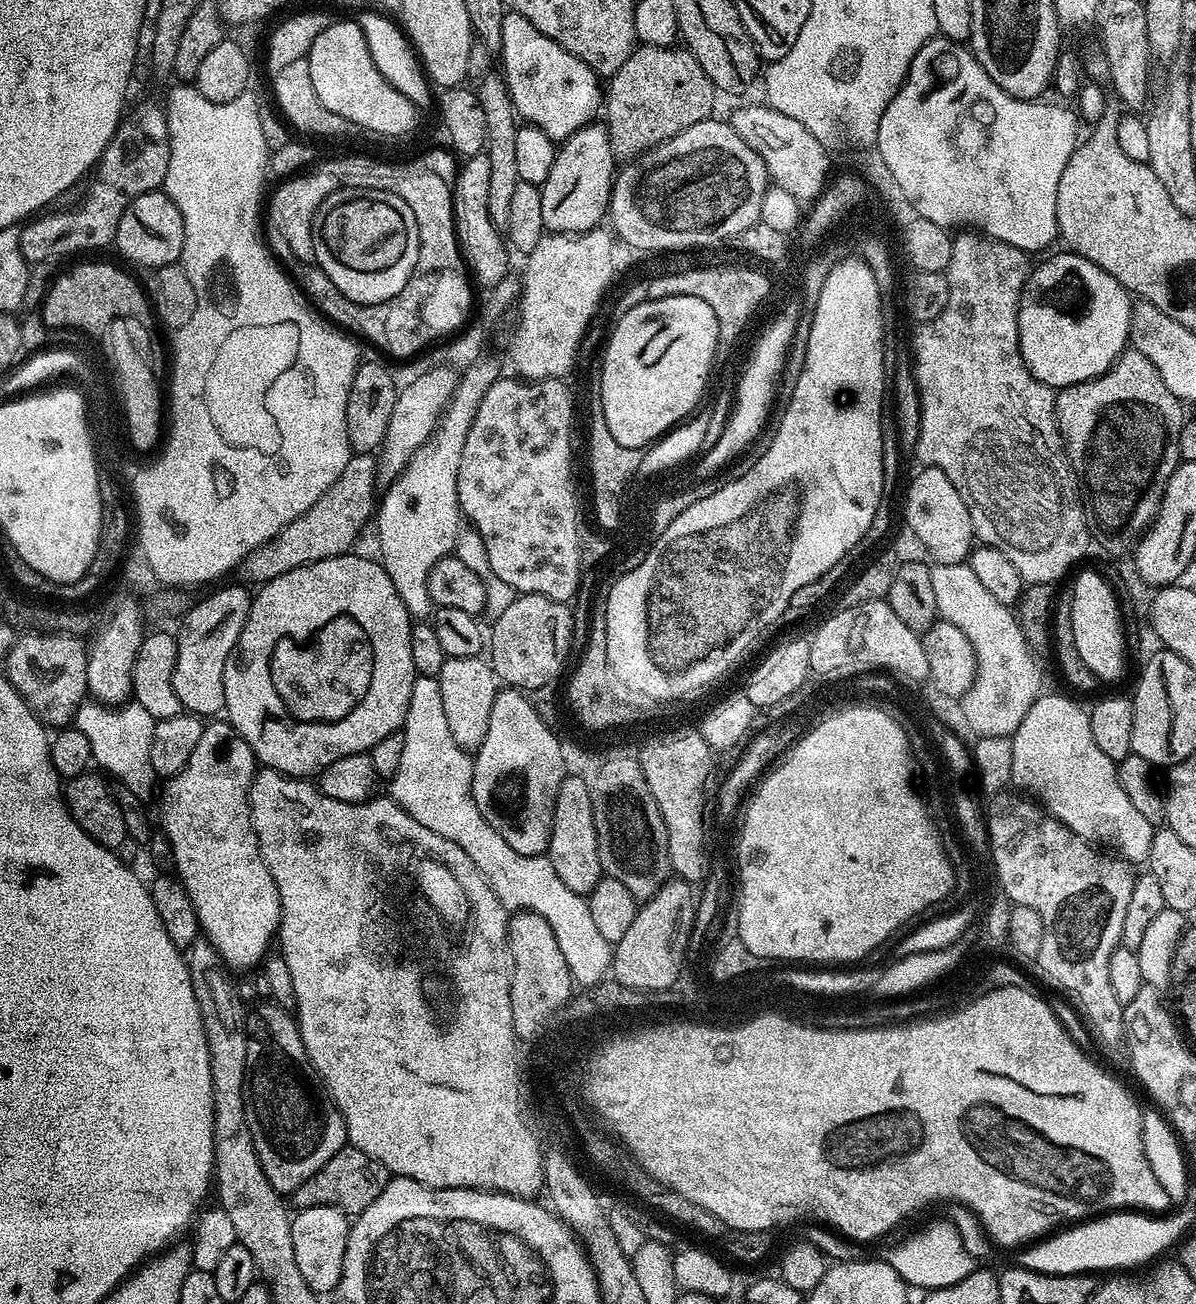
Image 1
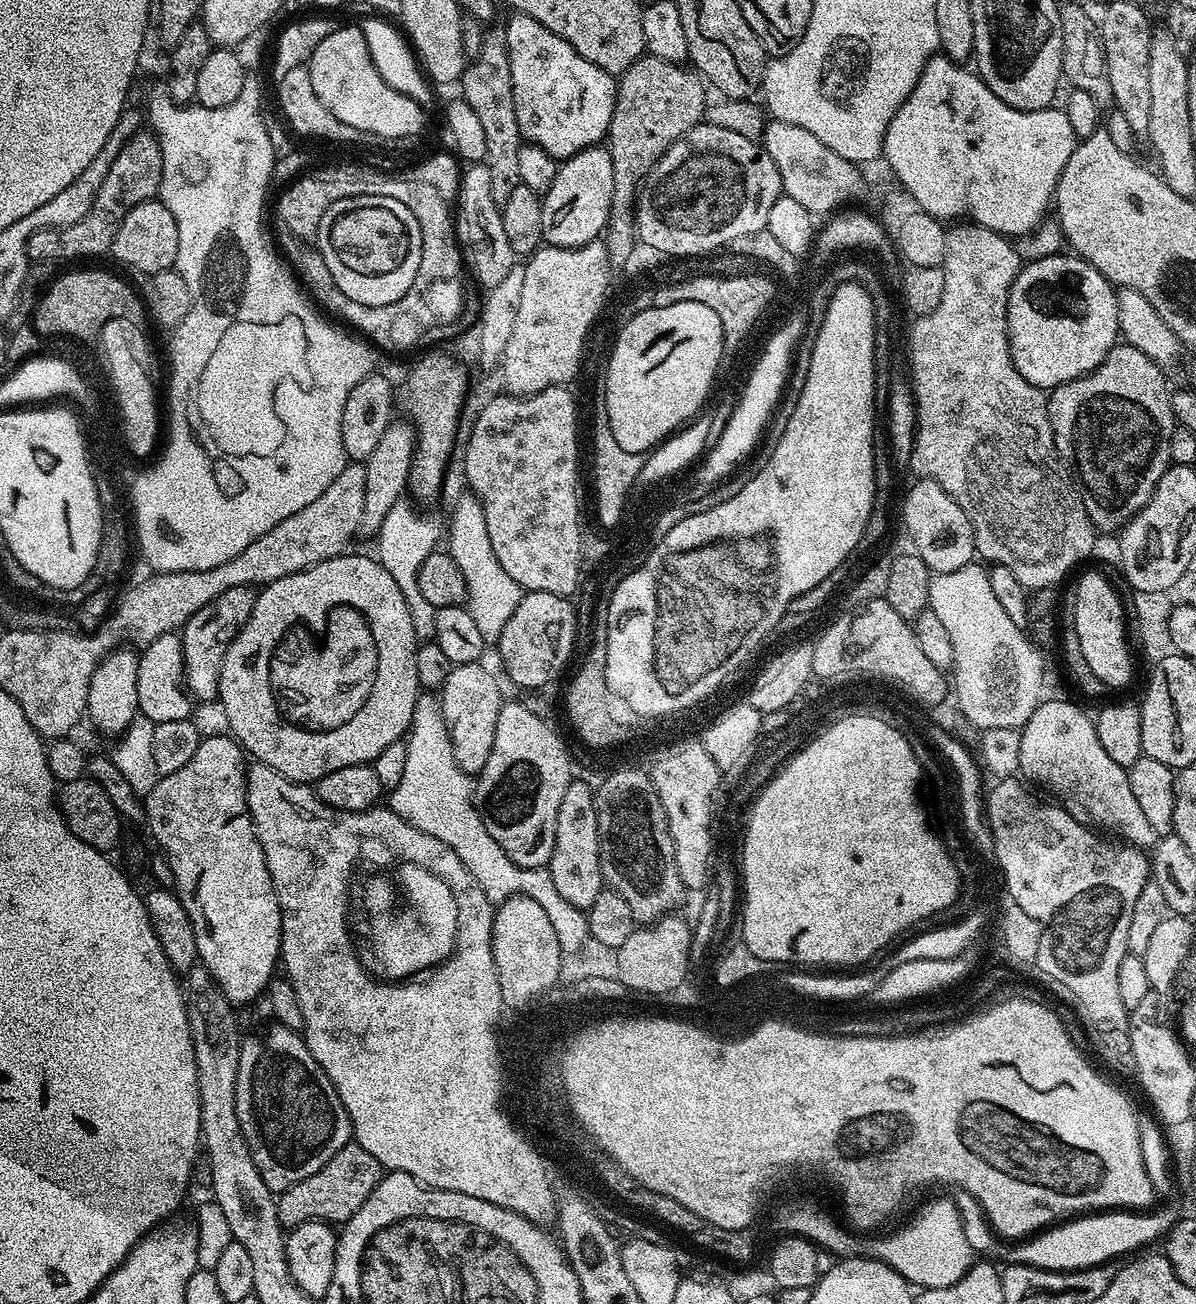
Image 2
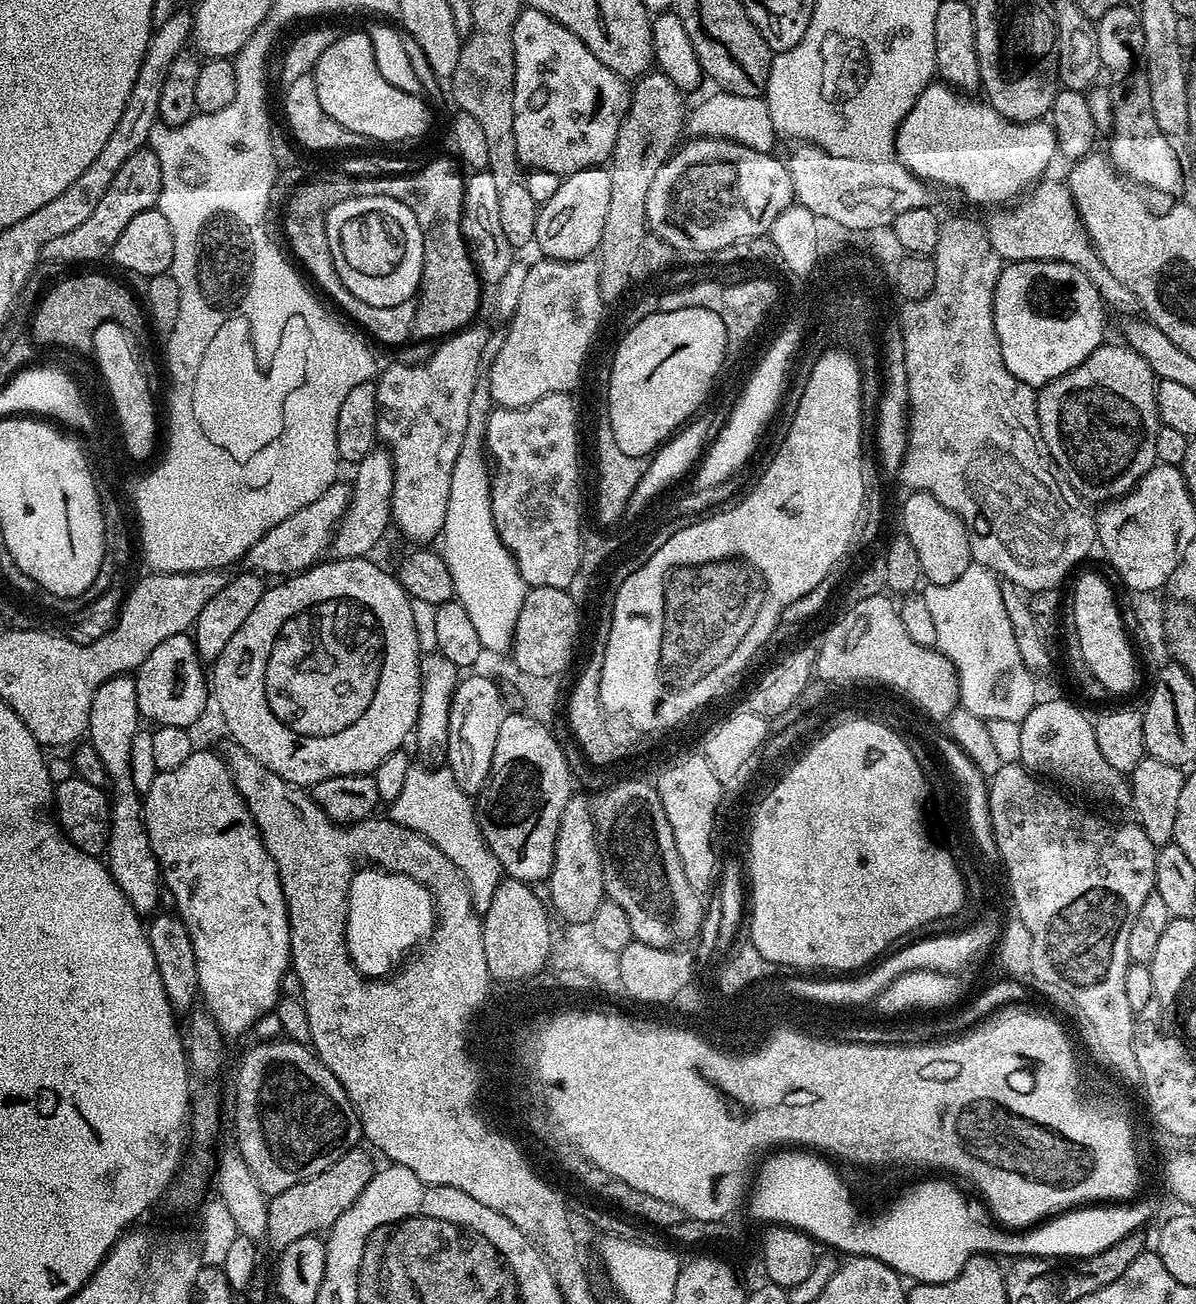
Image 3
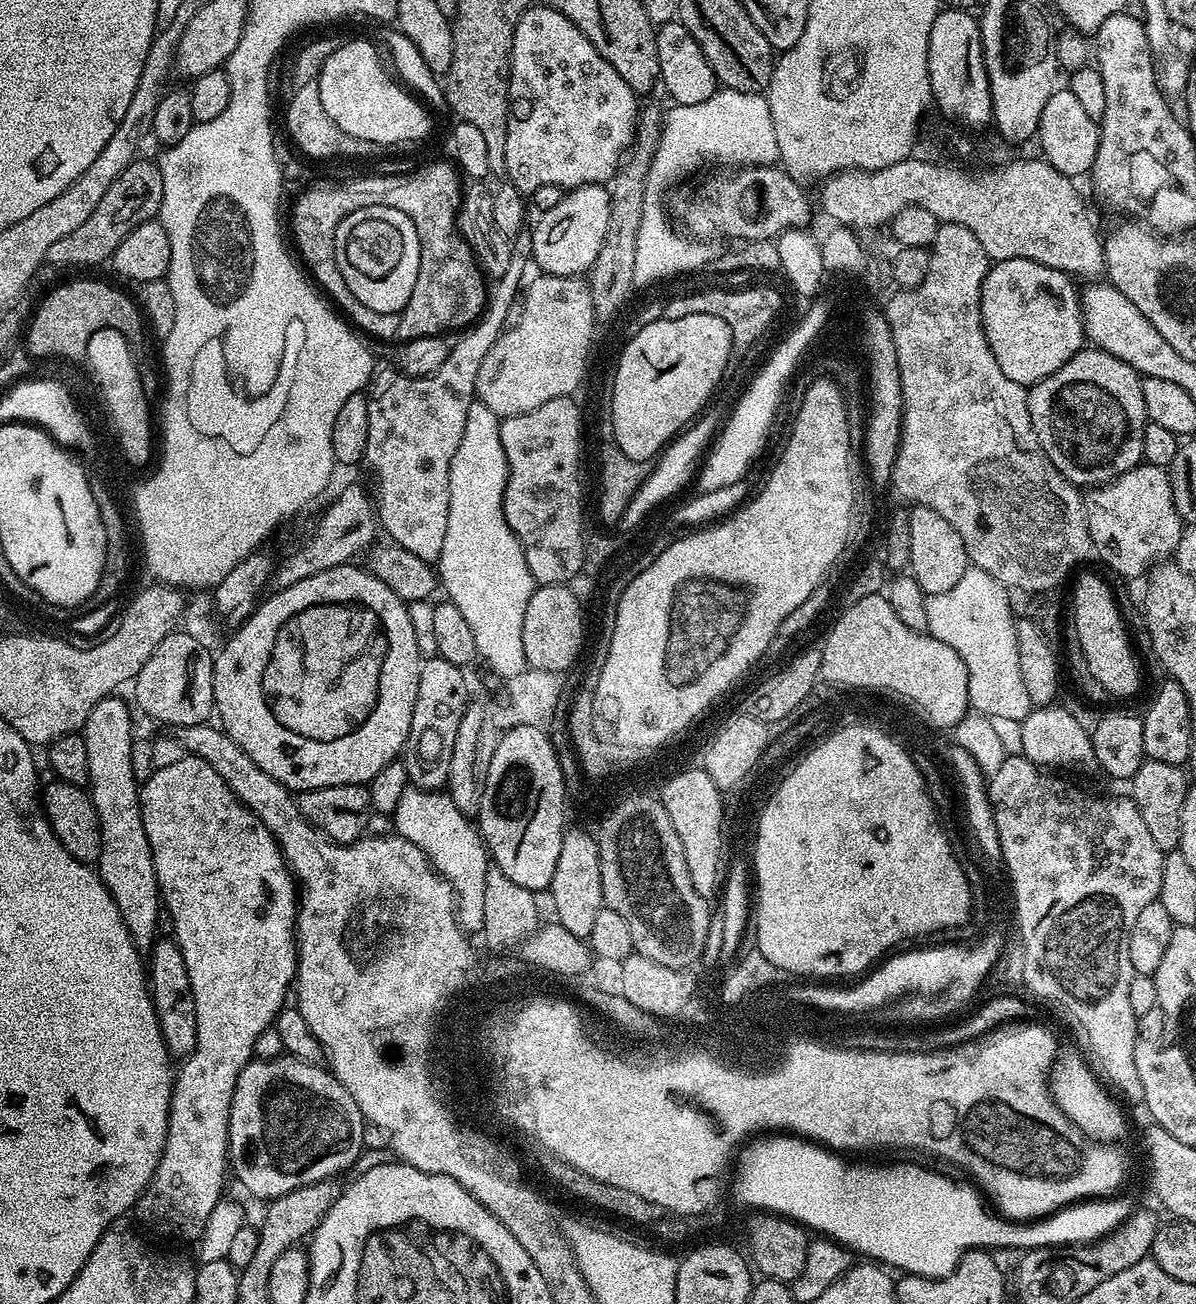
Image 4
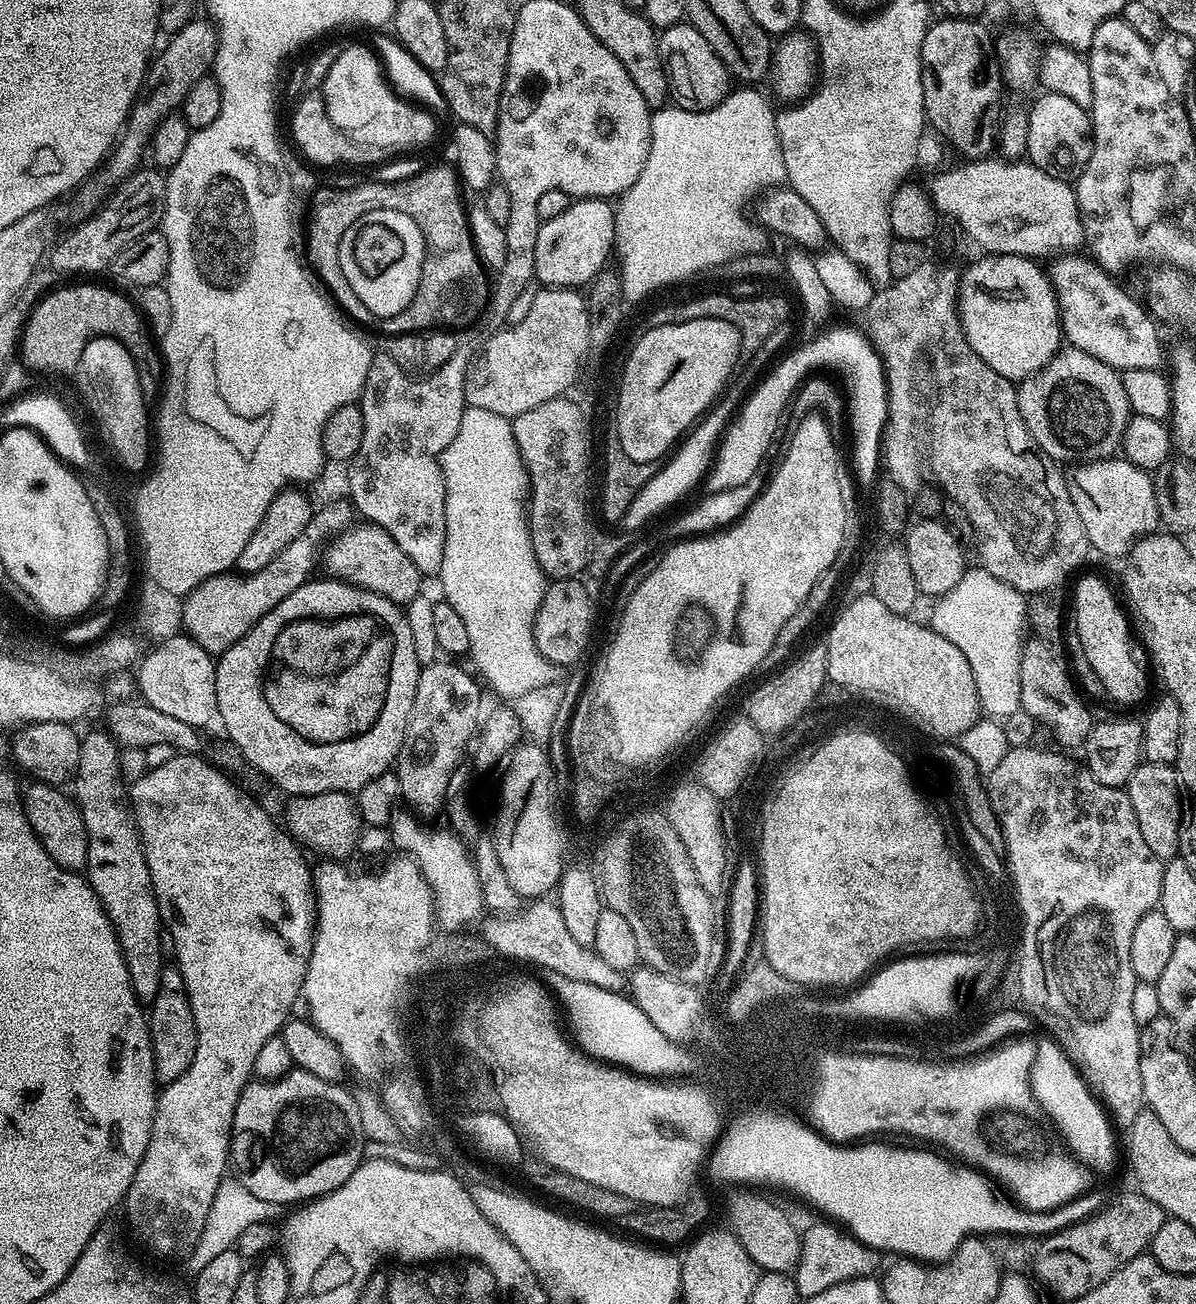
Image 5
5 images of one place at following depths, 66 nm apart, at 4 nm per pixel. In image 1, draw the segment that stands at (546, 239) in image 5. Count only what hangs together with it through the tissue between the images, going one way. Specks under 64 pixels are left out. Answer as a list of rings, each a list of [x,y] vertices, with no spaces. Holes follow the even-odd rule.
[[[603,123],[587,124],[563,141],[556,149],[554,166],[550,166],[550,178],[546,178],[540,190],[545,229],[552,234],[579,234],[597,227],[608,211],[617,168],[608,141],[608,130]]]

